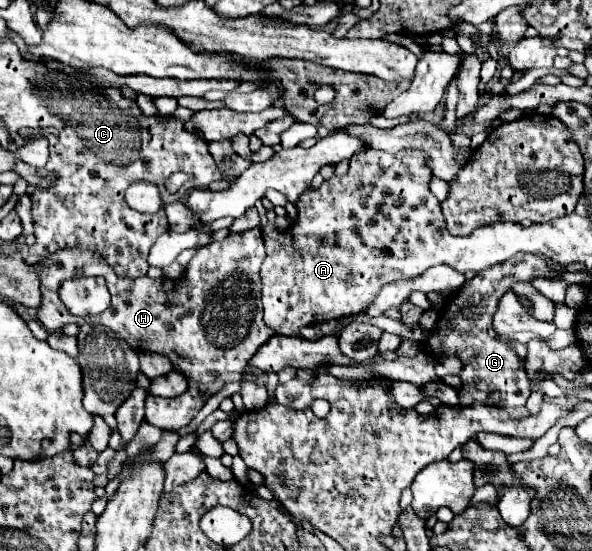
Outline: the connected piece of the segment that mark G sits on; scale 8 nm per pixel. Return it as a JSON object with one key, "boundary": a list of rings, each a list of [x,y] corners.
{"boundary":[[[521,253],[515,259],[507,259],[505,263],[493,265],[475,277],[467,279],[465,285],[453,293],[449,299],[455,299],[455,311],[441,313],[439,321],[431,329],[423,329],[423,351],[435,359],[457,357],[463,363],[459,377],[463,381],[463,389],[459,395],[461,405],[471,405],[475,401],[493,403],[505,407],[513,419],[523,419],[529,415],[525,409],[525,399],[529,397],[529,379],[525,375],[523,361],[517,359],[517,353],[511,349],[511,341],[499,341],[493,331],[493,315],[497,311],[499,299],[513,291],[513,285],[519,281],[533,283],[537,277],[555,279],[563,275],[563,271],[555,271],[547,265],[545,257],[533,253]]]}

